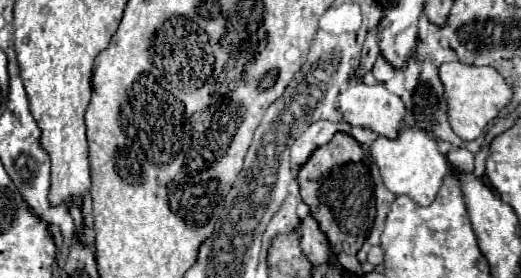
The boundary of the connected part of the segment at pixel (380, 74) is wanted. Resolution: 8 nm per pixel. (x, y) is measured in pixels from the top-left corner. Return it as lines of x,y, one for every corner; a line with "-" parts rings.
378,57
378,59
376,59
376,63
374,63
372,73
374,73
376,81
386,83
388,79
392,79
392,77
394,77
394,73
396,73
396,71
392,71
392,67
388,67
388,61
386,61
384,57

